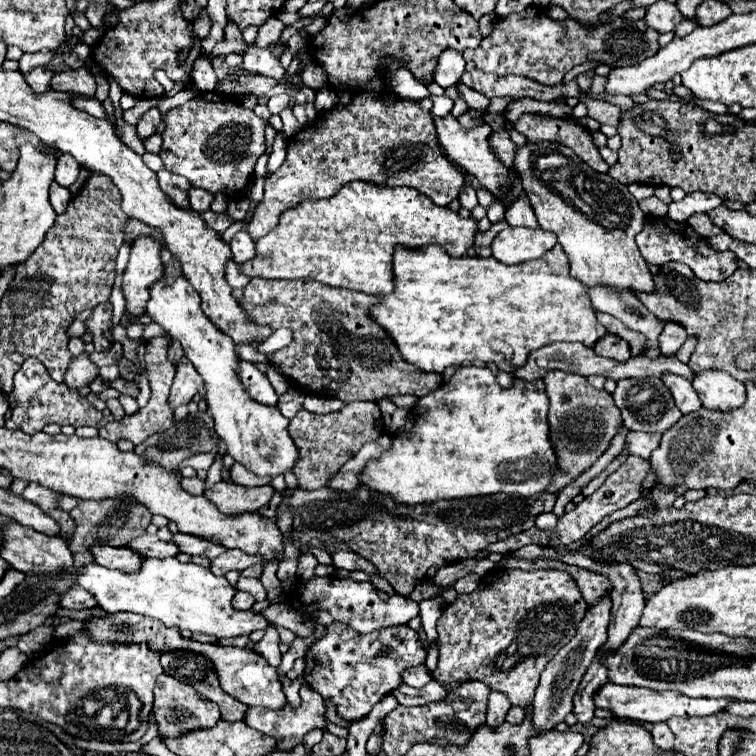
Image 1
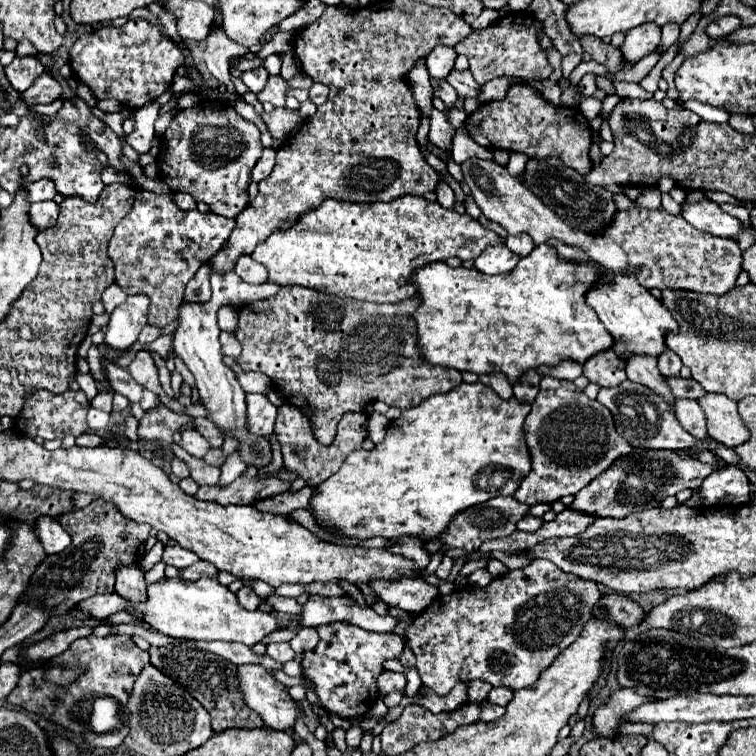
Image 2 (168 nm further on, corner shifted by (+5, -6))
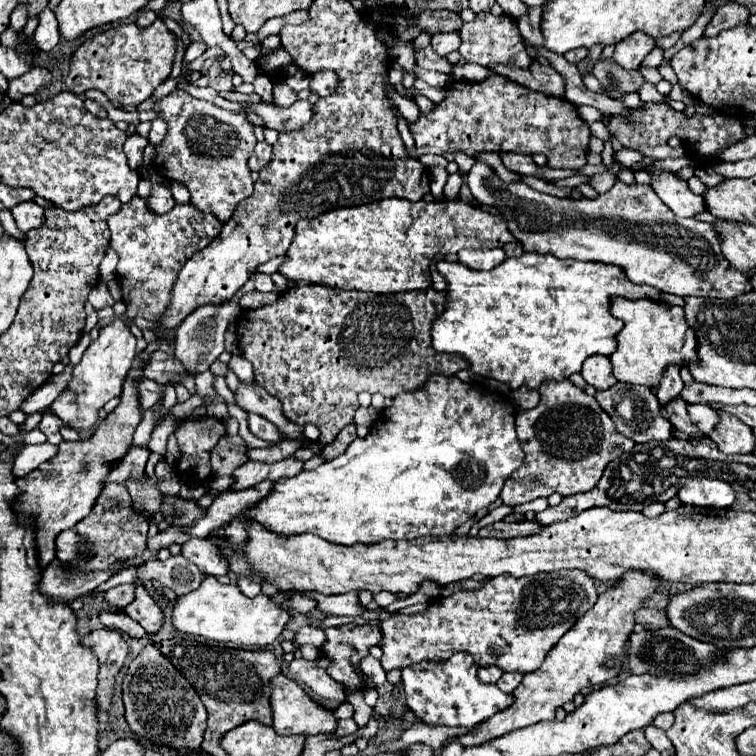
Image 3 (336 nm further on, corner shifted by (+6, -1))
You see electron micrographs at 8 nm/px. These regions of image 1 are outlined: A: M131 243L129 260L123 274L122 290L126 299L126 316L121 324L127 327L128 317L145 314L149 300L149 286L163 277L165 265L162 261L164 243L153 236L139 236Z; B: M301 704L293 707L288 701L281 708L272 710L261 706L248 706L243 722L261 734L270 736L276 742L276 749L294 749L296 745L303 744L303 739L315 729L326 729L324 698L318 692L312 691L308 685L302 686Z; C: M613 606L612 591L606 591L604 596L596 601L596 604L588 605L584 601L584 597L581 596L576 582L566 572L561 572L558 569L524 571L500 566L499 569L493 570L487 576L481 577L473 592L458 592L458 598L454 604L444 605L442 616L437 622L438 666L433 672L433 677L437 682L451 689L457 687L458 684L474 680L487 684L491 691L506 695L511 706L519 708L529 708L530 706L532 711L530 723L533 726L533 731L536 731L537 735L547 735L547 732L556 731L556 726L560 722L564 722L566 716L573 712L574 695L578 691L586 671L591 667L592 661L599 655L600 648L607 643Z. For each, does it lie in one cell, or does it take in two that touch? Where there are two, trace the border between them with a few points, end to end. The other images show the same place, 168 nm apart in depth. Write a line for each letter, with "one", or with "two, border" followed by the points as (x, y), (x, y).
A: one
B: one
C: two, border (589, 605), (584, 610), (573, 635), (545, 664), (530, 706)

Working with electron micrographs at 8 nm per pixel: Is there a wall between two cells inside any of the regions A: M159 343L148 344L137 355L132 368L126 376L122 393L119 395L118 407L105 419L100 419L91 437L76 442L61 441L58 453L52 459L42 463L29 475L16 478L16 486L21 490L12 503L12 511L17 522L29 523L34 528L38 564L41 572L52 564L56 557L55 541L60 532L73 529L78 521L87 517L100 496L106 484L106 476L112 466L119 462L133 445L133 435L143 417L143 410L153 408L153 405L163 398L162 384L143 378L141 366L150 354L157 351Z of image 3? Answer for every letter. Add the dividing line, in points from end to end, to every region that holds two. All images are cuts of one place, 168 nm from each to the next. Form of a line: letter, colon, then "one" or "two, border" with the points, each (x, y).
A: two, border (143, 378), (135, 385), (138, 393), (138, 402), (141, 407)

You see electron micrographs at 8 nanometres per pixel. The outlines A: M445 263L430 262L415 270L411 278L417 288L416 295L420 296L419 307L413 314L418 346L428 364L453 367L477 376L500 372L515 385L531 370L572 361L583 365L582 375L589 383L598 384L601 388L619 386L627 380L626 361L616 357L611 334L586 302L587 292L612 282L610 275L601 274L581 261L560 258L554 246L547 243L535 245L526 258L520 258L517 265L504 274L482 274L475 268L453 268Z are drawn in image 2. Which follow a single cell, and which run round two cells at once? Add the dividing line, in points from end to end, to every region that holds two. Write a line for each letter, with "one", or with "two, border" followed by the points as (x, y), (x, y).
A: two, border (611, 349), (596, 353), (584, 365)

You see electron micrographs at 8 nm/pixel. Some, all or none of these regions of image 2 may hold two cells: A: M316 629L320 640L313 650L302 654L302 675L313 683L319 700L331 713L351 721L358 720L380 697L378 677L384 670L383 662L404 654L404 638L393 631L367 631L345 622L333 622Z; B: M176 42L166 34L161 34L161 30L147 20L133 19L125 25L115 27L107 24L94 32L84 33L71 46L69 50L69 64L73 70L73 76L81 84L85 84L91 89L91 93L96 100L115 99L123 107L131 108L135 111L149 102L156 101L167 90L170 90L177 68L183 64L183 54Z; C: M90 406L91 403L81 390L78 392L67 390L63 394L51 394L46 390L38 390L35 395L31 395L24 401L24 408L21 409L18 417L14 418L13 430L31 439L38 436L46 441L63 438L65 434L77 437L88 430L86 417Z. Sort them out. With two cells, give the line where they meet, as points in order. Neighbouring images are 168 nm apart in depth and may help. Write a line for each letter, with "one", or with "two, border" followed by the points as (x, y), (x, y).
A: one
B: one
C: one

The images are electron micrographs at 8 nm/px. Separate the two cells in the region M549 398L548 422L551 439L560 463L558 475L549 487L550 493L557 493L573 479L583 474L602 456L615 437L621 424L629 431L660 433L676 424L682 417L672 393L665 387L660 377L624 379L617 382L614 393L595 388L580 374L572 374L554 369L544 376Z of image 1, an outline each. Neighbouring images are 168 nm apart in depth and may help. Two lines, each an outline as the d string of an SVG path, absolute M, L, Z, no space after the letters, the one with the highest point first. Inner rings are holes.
M554 369L548 371L543 379L549 398L548 422L551 439L560 459L561 471L549 487L549 492L556 494L606 452L623 421L612 394L595 388L586 377Z
M660 377L620 380L617 382L612 396L621 412L622 424L629 431L660 433L662 435L683 415L678 410L672 393L668 391Z

